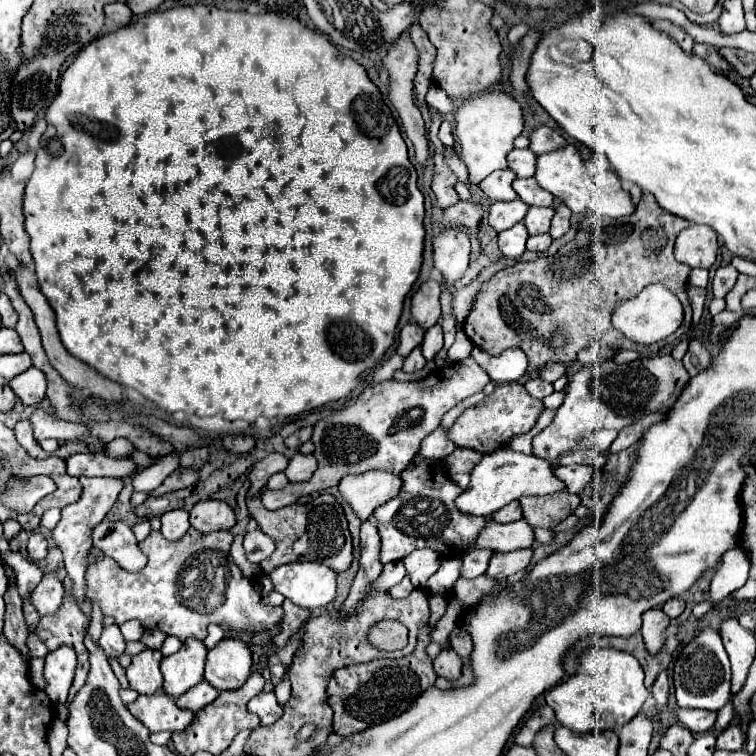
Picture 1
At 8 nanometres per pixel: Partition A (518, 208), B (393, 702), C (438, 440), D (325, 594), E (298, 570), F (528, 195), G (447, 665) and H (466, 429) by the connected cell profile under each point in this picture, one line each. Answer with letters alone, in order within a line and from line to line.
A
B
C
D E
F
G
H

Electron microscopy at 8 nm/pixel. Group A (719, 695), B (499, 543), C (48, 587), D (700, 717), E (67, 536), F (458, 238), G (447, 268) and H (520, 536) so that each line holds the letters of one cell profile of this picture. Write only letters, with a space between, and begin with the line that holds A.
A
B H
C
D
E
F G

